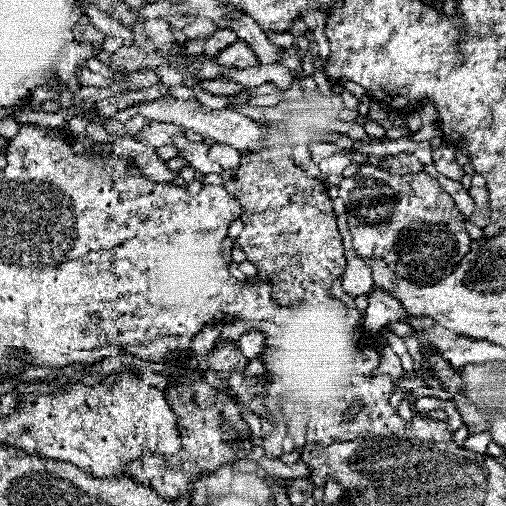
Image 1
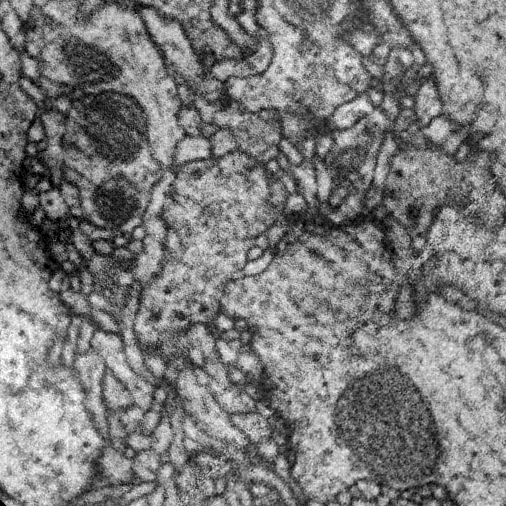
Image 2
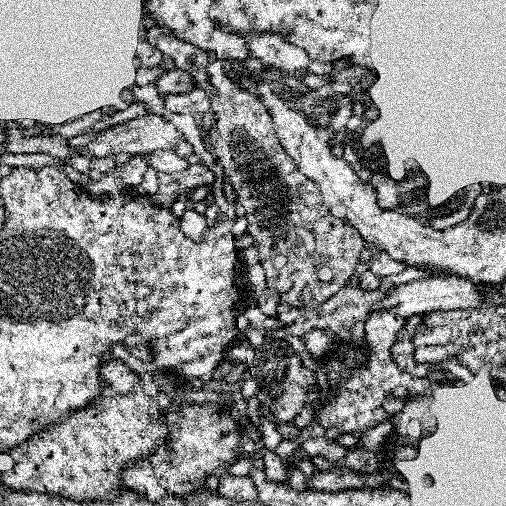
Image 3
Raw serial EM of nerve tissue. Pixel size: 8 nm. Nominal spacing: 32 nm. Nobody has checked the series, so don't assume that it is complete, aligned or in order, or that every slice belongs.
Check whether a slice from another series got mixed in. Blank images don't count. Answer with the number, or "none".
none

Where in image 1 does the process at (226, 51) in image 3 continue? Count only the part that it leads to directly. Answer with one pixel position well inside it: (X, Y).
(239, 57)

